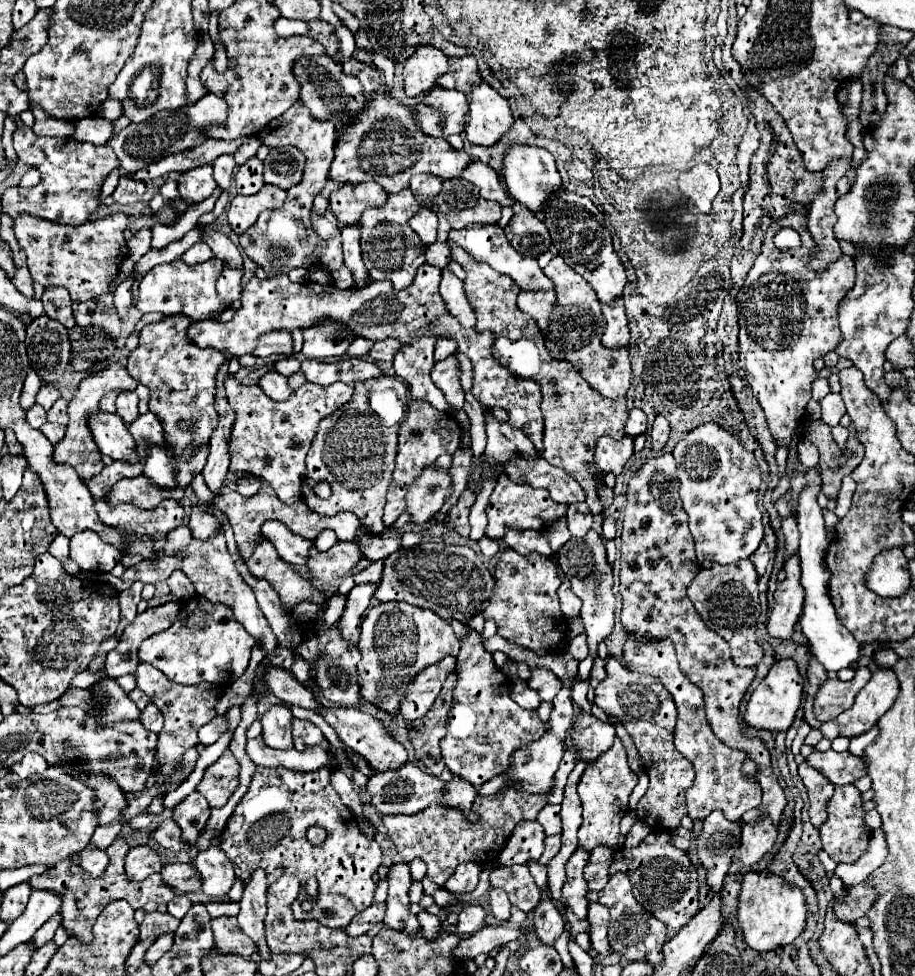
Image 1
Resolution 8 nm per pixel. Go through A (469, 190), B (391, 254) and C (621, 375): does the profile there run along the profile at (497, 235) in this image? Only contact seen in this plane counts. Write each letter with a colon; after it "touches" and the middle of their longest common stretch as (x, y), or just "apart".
A: touches (473, 224)
B: apart
C: touches (549, 278)

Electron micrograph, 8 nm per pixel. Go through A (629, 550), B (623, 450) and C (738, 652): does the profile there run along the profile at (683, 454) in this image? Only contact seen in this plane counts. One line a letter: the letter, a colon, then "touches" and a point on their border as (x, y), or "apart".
A: touches (685, 510)
B: apart
C: touches (713, 564)

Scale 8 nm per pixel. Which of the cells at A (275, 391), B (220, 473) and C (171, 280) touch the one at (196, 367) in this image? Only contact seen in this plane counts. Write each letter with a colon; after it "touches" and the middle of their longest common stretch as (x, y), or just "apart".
A: apart
B: touches (214, 399)
C: touches (182, 314)

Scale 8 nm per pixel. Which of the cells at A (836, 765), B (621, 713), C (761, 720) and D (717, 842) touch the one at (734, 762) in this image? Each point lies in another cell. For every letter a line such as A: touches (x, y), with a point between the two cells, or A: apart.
A: apart
B: touches (674, 727)
C: apart
D: touches (723, 815)

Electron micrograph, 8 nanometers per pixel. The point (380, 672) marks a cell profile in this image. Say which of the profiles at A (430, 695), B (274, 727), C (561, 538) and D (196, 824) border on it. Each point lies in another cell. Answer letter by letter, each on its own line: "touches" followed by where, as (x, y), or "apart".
A: touches (419, 672)
B: apart
C: apart
D: apart

